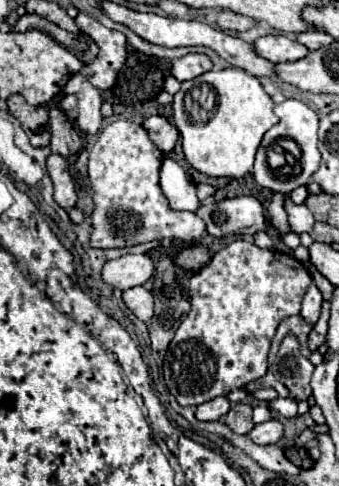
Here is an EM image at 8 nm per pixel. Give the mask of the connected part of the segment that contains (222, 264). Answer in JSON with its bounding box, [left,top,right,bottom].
[163,241,311,407]

